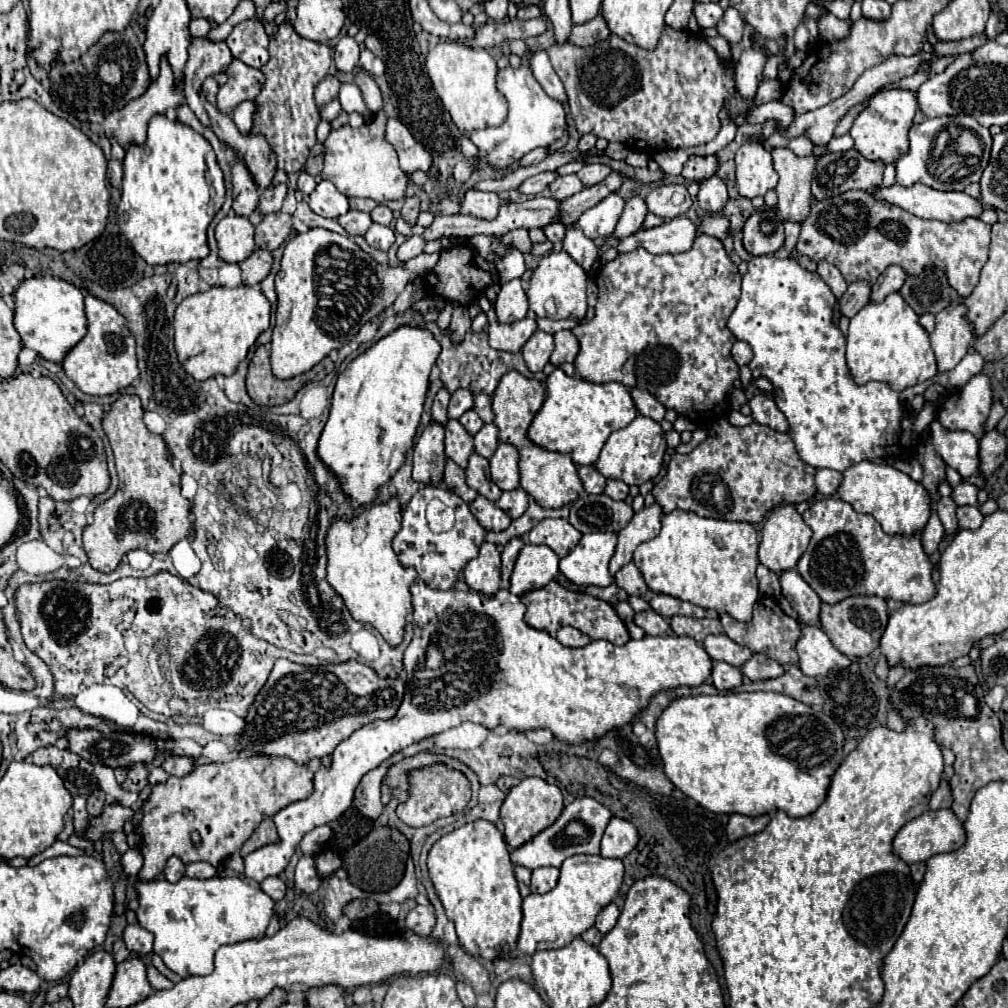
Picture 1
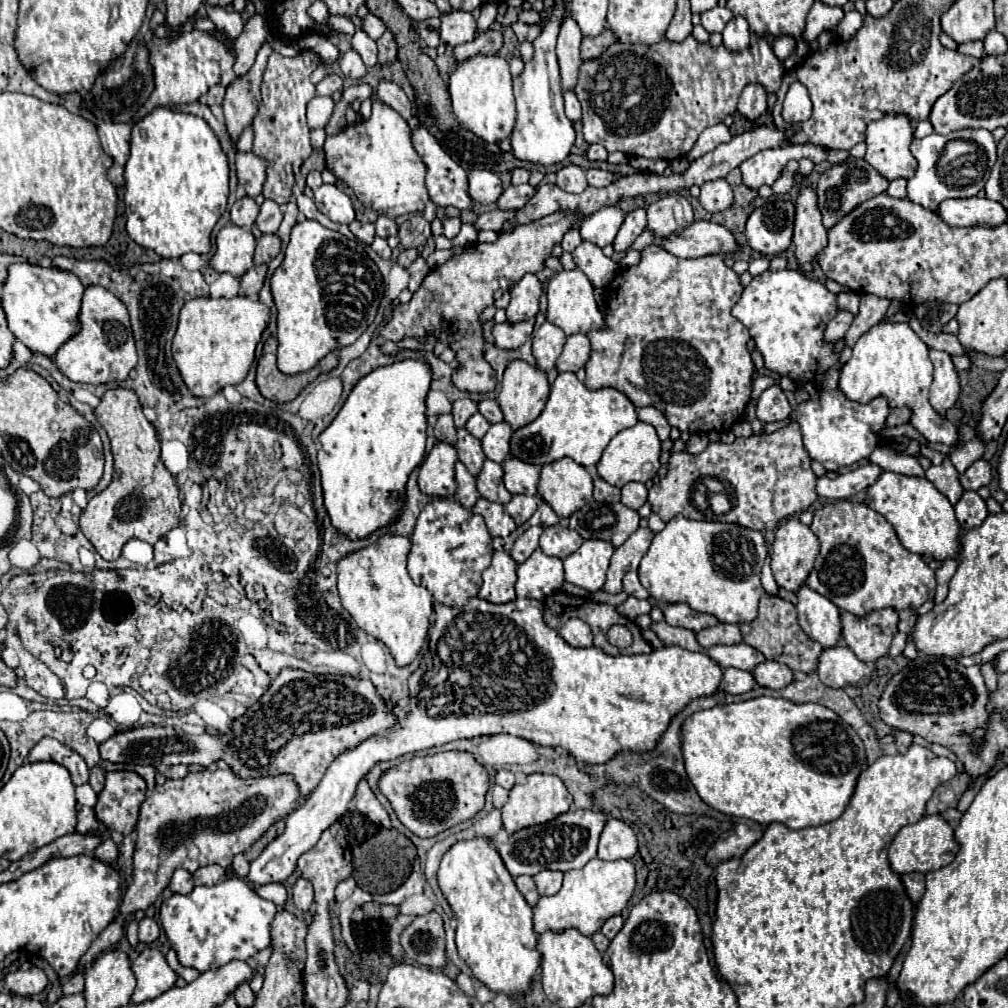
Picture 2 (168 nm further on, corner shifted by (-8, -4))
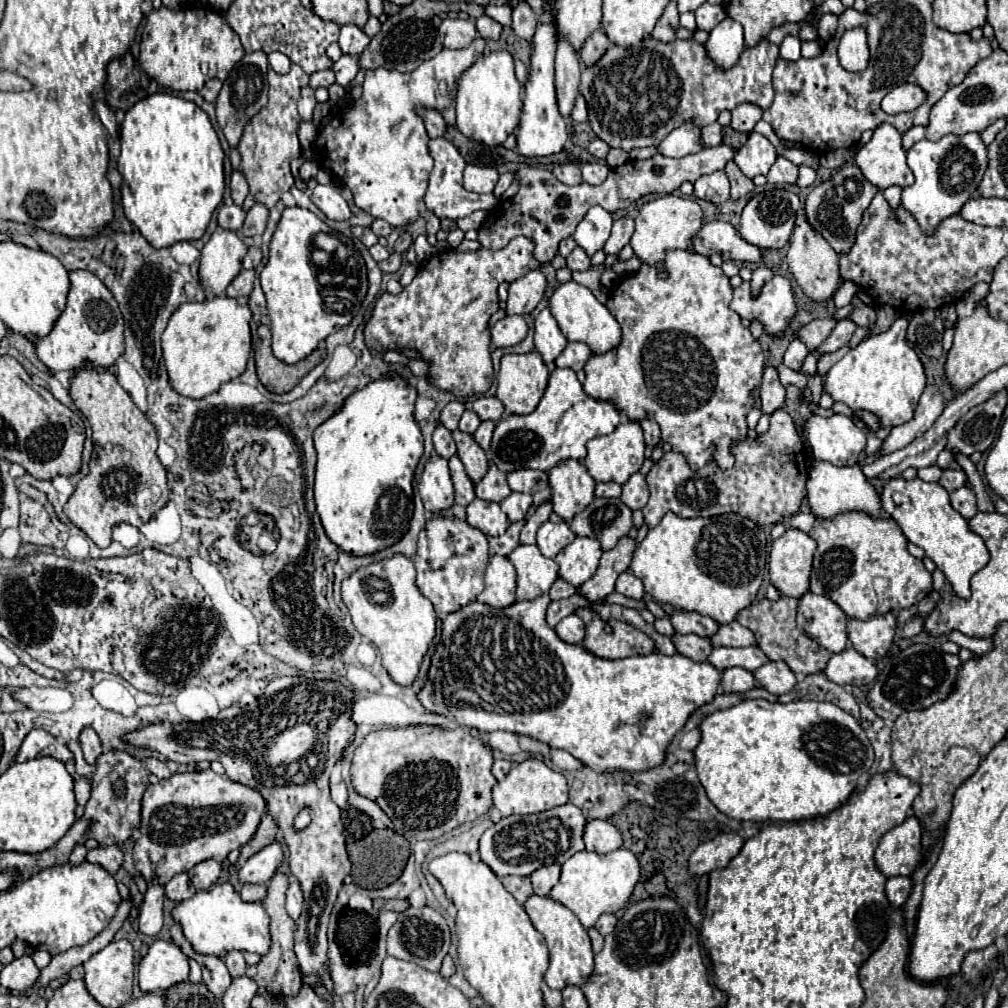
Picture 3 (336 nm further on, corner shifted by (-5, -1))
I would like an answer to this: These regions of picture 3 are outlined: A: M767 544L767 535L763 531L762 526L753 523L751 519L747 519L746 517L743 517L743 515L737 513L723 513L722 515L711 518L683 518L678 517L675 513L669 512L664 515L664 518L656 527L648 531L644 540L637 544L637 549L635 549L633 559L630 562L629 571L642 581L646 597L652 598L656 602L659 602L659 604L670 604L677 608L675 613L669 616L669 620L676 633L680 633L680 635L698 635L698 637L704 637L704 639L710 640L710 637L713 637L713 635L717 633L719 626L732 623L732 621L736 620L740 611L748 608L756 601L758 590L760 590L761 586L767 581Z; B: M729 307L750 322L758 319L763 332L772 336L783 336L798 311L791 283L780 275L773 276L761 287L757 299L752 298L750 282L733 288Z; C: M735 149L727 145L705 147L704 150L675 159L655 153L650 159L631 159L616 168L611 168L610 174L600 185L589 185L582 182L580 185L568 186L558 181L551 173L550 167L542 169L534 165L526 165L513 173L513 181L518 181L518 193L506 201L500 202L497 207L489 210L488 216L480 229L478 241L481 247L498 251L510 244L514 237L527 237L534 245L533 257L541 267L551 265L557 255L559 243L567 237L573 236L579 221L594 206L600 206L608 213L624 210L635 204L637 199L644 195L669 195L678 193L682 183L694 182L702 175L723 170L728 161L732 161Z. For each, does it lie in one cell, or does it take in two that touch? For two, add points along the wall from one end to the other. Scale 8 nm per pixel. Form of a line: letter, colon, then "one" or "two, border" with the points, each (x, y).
A: two, border (677, 610), (682, 609), (707, 615), (719, 625)
B: one
C: one

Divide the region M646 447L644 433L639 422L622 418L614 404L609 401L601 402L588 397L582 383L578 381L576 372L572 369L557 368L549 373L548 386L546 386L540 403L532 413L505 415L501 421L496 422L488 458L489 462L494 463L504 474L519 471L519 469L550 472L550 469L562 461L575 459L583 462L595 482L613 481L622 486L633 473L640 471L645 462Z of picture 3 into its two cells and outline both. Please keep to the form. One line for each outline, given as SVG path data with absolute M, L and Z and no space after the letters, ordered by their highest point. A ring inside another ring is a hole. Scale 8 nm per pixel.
M557 368L549 373L548 386L532 413L505 415L501 421L496 422L488 454L489 462L494 463L504 474L519 471L519 469L550 472L550 469L567 459L584 460L587 455L586 443L594 437L609 435L621 423L621 420L622 416L613 403L596 401L586 395L575 371L570 368Z
M622 418L621 423L612 433L594 437L586 443L587 455L582 462L595 482L613 481L622 486L633 473L640 471L645 462L646 447L640 423Z

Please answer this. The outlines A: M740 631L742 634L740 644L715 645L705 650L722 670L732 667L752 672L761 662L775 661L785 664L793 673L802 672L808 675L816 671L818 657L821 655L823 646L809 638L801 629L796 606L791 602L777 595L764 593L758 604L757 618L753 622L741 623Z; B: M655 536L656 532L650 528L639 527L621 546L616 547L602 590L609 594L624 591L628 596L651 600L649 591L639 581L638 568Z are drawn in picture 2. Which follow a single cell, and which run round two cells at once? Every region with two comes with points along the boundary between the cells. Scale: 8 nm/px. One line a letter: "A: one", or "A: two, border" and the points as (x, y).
A: two, border (741, 641), (754, 647), (766, 660)
B: two, border (637, 571), (631, 569), (622, 578), (621, 585), (623, 590)

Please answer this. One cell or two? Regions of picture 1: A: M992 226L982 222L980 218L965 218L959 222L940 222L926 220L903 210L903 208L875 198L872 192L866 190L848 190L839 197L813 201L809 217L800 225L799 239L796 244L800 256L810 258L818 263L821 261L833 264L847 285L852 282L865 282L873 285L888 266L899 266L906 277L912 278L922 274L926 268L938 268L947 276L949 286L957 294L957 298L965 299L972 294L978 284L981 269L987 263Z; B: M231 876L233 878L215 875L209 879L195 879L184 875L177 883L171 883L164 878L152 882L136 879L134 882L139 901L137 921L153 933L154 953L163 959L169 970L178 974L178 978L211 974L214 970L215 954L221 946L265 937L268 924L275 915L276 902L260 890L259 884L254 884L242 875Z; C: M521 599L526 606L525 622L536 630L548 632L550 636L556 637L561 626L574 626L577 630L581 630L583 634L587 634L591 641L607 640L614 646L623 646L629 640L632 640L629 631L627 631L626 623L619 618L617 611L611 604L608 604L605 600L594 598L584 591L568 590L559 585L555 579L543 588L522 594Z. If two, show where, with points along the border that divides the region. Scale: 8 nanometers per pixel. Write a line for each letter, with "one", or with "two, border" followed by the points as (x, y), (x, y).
A: one
B: one
C: one

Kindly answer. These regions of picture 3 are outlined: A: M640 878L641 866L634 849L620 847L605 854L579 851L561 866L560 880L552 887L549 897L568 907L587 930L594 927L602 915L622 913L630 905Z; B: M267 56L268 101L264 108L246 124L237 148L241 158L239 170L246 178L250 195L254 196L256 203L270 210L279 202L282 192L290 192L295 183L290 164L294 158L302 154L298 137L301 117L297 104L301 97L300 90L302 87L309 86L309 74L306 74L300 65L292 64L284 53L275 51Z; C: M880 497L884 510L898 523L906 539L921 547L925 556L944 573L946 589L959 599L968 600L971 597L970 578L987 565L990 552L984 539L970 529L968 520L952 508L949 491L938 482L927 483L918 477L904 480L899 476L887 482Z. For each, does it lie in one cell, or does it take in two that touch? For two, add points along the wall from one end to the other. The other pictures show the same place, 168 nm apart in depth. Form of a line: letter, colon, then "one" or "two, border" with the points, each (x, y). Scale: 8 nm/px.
A: one
B: two, border (293, 64), (283, 74), (269, 68)
C: one

